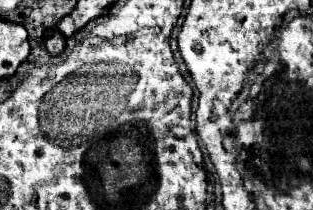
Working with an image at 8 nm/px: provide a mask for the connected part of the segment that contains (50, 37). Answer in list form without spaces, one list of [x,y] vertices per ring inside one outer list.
[[[57,28],[49,30],[49,32],[45,34],[45,46],[47,46],[49,54],[53,54],[53,56],[61,54],[61,52],[65,50],[65,38],[63,38],[63,34],[61,34]]]

